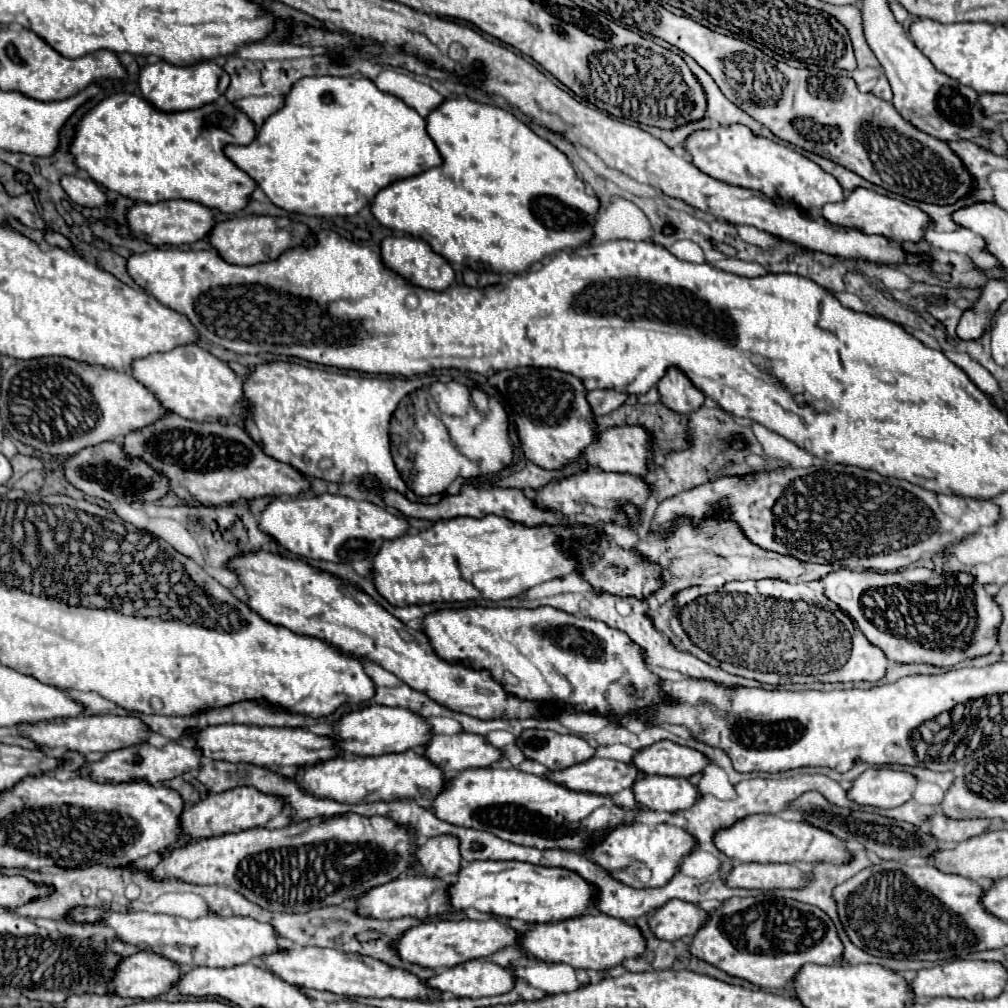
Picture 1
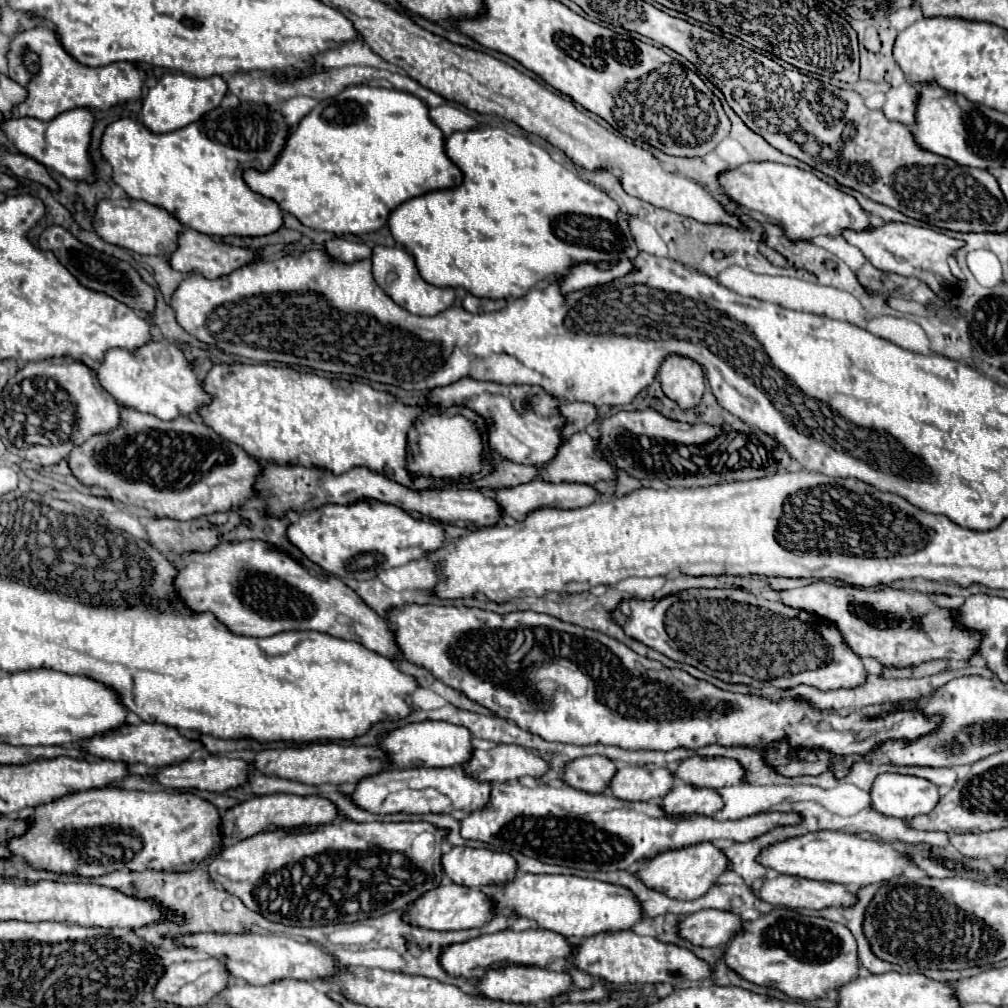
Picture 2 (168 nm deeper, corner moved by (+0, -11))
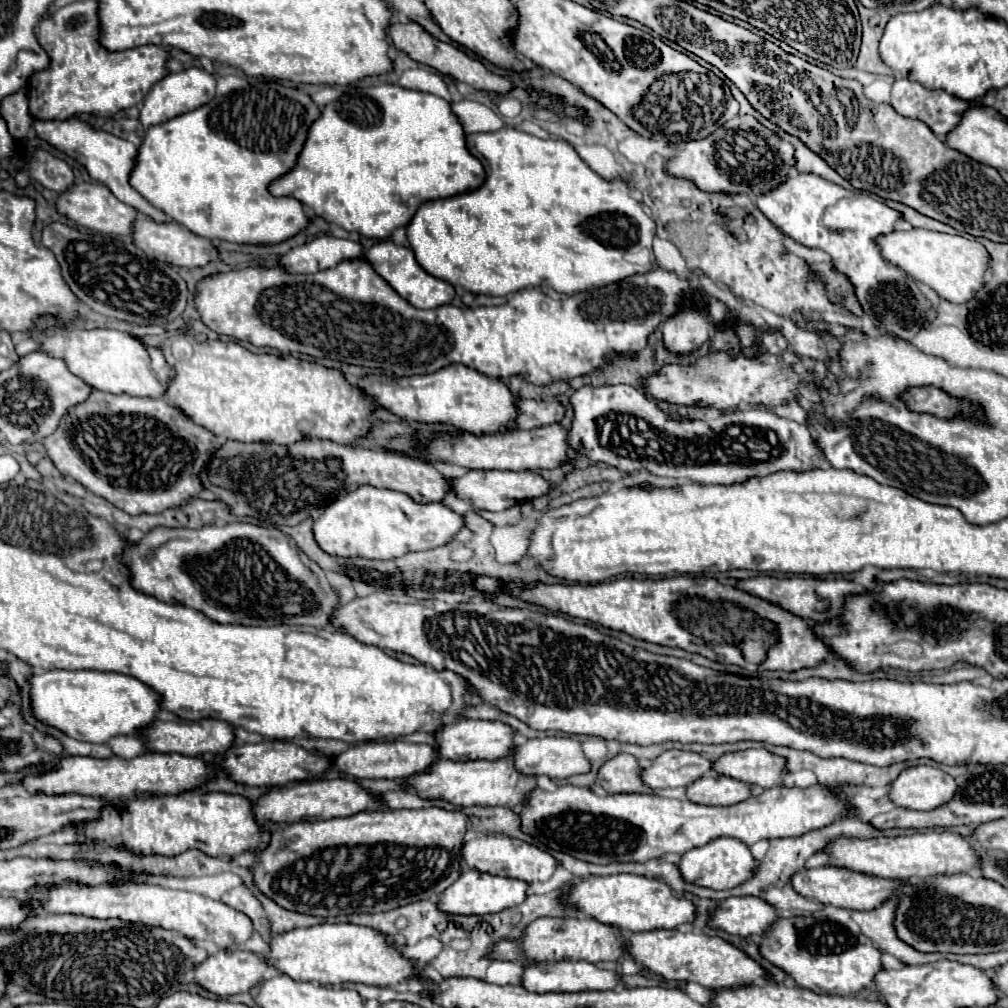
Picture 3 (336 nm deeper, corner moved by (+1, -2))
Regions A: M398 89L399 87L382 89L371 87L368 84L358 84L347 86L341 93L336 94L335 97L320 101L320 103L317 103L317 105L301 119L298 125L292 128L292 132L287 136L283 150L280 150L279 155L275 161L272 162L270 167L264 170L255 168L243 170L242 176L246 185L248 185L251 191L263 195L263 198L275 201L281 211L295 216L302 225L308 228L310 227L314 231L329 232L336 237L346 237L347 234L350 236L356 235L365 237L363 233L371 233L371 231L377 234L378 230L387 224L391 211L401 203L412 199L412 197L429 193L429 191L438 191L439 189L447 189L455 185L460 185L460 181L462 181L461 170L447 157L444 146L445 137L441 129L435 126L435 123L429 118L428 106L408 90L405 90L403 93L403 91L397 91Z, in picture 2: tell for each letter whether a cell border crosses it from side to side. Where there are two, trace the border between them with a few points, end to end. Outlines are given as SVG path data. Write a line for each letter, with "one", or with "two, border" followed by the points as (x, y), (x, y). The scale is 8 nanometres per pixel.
A: one

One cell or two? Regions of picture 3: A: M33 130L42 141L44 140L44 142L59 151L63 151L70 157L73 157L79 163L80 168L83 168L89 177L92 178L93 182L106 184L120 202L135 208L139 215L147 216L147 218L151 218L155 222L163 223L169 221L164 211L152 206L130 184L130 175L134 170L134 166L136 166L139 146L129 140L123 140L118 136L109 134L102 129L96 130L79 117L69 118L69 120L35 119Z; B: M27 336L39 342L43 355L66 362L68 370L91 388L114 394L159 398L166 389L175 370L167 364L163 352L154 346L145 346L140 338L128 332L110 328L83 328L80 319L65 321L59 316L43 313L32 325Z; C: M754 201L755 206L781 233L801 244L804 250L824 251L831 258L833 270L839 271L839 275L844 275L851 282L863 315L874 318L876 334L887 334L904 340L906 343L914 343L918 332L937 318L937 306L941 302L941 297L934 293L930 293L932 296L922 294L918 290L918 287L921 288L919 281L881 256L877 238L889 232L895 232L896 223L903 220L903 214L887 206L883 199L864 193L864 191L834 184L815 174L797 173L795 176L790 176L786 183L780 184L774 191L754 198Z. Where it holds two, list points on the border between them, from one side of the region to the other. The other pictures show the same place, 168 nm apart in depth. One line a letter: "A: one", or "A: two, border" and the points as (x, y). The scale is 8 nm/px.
A: one
B: one
C: one

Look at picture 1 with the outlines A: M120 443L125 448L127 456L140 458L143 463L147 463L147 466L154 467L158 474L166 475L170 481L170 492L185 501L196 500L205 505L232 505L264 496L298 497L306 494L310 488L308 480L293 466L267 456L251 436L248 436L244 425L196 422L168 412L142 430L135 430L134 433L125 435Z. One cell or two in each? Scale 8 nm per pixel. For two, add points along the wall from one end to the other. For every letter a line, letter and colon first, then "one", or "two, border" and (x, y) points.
A: one

